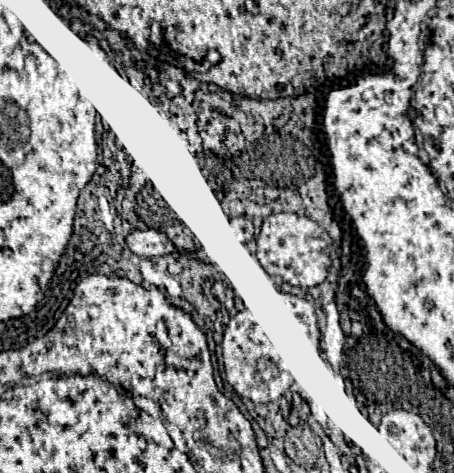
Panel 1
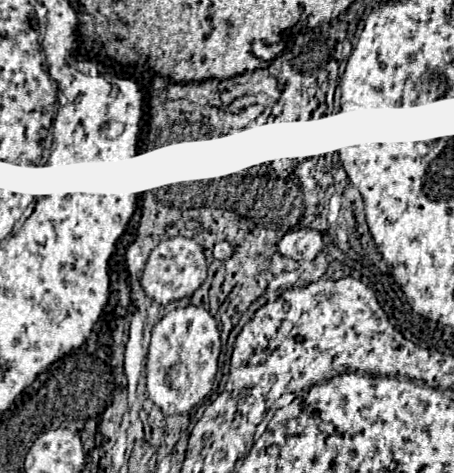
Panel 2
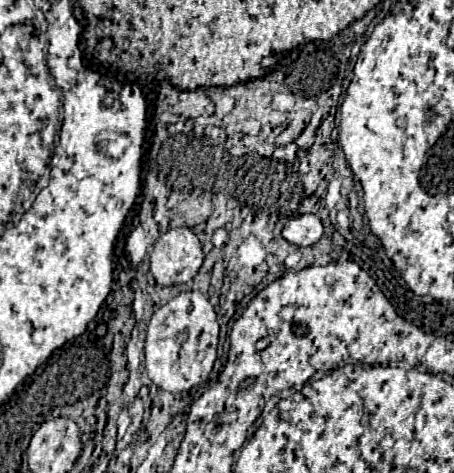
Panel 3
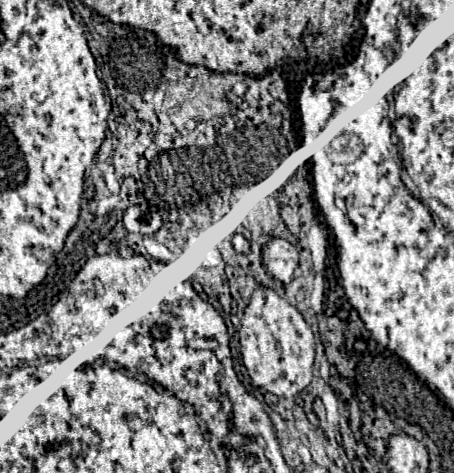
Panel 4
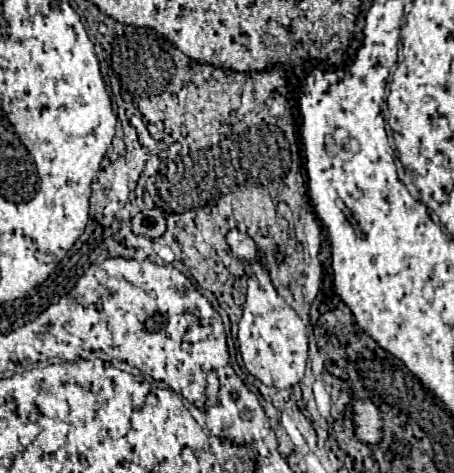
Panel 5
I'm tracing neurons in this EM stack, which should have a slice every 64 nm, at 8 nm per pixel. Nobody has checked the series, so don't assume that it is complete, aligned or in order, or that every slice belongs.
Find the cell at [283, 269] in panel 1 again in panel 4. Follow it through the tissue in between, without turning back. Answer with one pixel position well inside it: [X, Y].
[281, 259]

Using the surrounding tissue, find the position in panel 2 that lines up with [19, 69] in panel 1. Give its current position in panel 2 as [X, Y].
[422, 33]

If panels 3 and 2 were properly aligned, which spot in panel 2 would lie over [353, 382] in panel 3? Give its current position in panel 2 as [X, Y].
[353, 389]

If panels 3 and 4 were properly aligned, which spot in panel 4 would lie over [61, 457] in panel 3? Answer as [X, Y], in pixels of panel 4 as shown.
[400, 466]

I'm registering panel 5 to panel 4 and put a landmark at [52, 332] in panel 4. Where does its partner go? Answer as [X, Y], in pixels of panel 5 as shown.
[55, 335]

